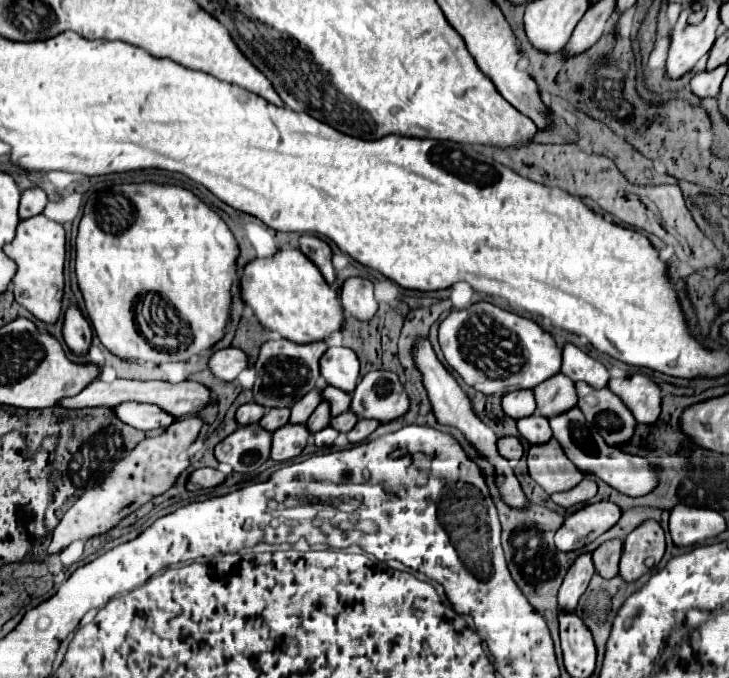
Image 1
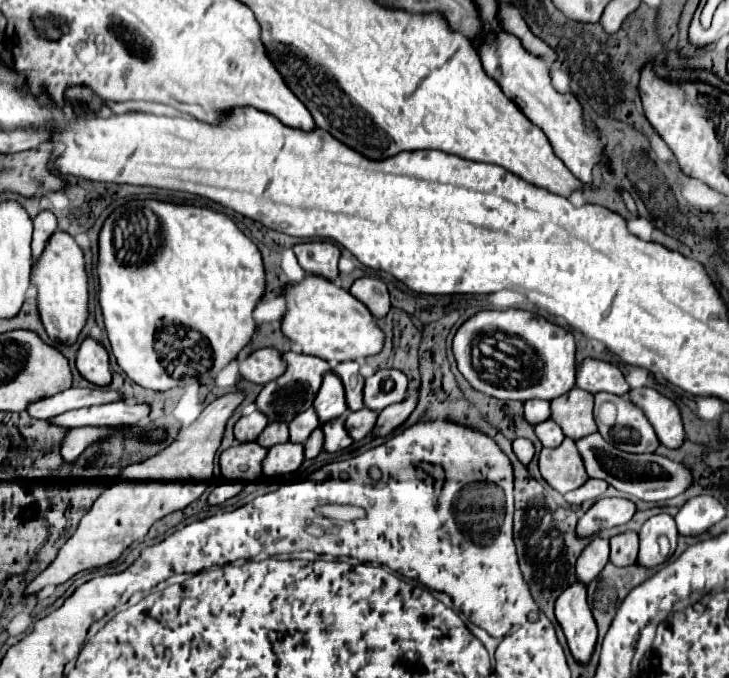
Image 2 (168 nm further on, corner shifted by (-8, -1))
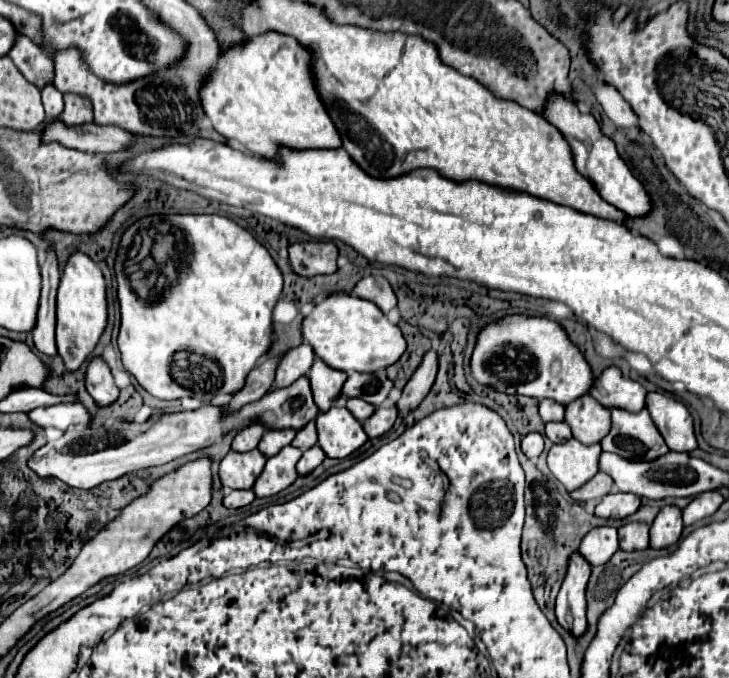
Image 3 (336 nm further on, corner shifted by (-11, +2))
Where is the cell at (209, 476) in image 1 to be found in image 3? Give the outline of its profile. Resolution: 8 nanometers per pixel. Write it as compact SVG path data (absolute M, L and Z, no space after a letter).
M232 490L226 494L224 498L224 506L226 508L244 508L254 500L252 490Z

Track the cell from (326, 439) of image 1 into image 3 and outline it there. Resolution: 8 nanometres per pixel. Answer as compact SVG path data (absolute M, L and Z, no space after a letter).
M332 406L328 412L318 414L316 428L318 428L318 446L324 450L328 458L346 458L368 440L362 424L344 406Z

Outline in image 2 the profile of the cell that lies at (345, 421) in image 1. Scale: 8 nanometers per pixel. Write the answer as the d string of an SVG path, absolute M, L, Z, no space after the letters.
M365 407L359 411L349 411L349 415L345 419L345 429L353 437L353 441L359 441L371 433L371 429L377 421L377 415L379 415L377 411L369 411Z

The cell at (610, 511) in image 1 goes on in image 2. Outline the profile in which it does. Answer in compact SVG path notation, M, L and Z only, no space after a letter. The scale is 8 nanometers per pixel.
M599 499L577 523L577 537L591 537L599 529L625 525L635 515L635 505L629 499Z

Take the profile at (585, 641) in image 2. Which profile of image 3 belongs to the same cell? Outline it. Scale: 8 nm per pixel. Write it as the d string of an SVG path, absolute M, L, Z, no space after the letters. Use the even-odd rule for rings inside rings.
M574 552L568 558L568 572L556 598L556 616L562 628L570 630L574 636L586 632L586 584L590 578L590 564ZM572 614L572 622L566 616Z

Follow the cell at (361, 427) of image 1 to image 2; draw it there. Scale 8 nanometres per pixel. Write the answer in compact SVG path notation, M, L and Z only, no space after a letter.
M407 397L403 403L385 407L385 411L381 411L377 417L377 423L373 427L373 435L385 437L393 429L397 429L411 415L411 411L415 409L415 403L417 403L417 397Z

